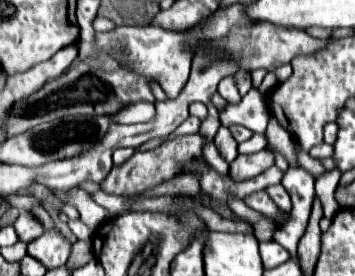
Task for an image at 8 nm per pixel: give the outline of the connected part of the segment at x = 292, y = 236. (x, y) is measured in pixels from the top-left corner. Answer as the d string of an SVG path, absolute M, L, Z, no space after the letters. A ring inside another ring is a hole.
M289 168L281 182L293 200L293 210L289 216L287 228L279 228L273 236L275 242L279 242L283 248L291 252L291 258L297 260L297 242L305 234L309 216L311 216L311 204L315 200L315 178L303 170L303 168Z

